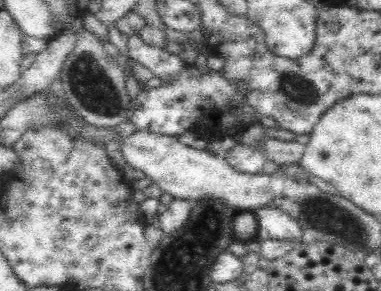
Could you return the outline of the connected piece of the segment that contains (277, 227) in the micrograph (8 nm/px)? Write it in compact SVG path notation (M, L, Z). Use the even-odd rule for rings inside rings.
M264 207L253 211L258 219L258 234L261 240L282 239L294 244L305 242L306 232L300 223L282 210Z

